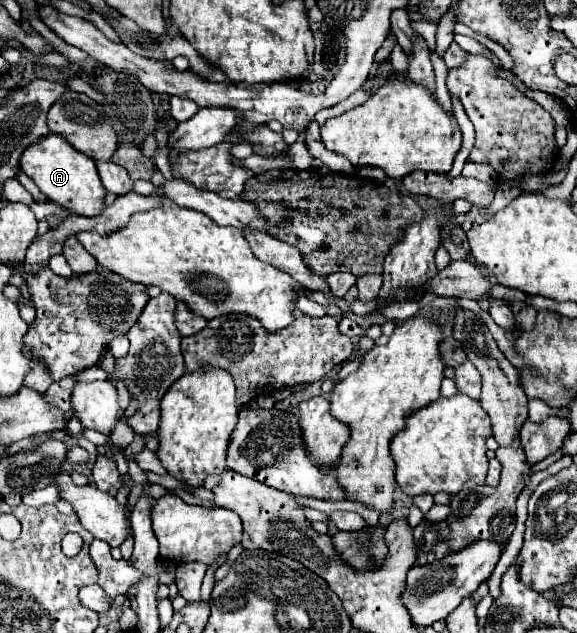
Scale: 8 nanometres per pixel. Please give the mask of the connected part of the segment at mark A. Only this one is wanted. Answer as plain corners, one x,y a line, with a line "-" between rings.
50,134
46,138
38,140
36,144
32,144
30,148
26,148
26,152
22,154
22,160
20,160
20,168
24,174
28,174
36,182
40,192
46,194
46,198
50,202
56,202
64,210
78,214
78,216
88,216
88,218
102,214
104,198
108,192
98,178
94,160
86,158
86,154
80,154
78,150
74,150
58,134

